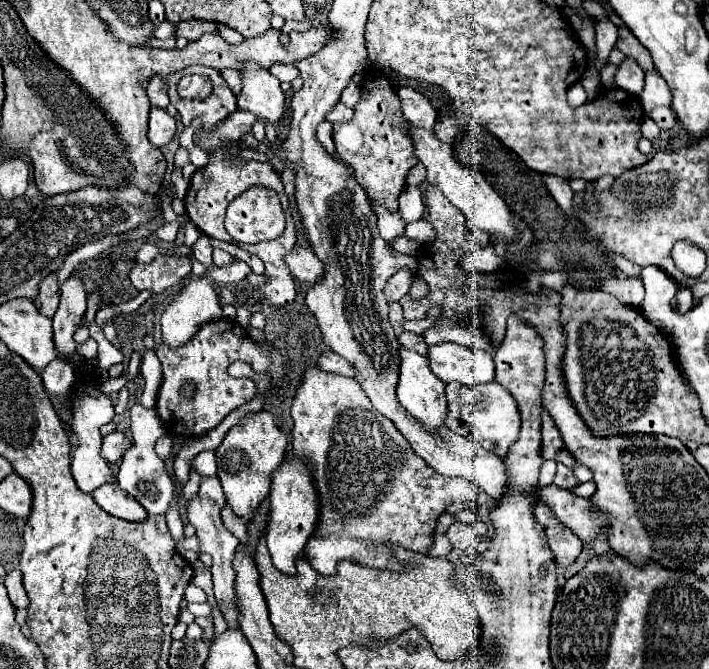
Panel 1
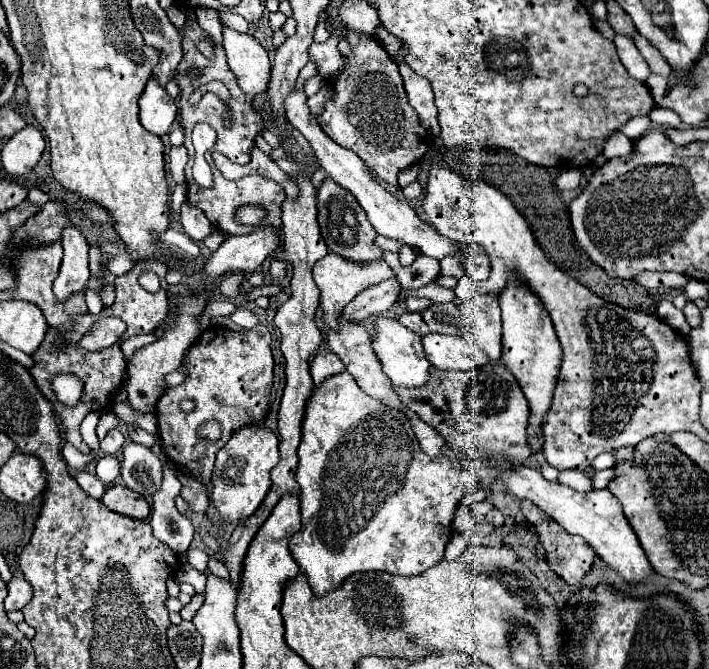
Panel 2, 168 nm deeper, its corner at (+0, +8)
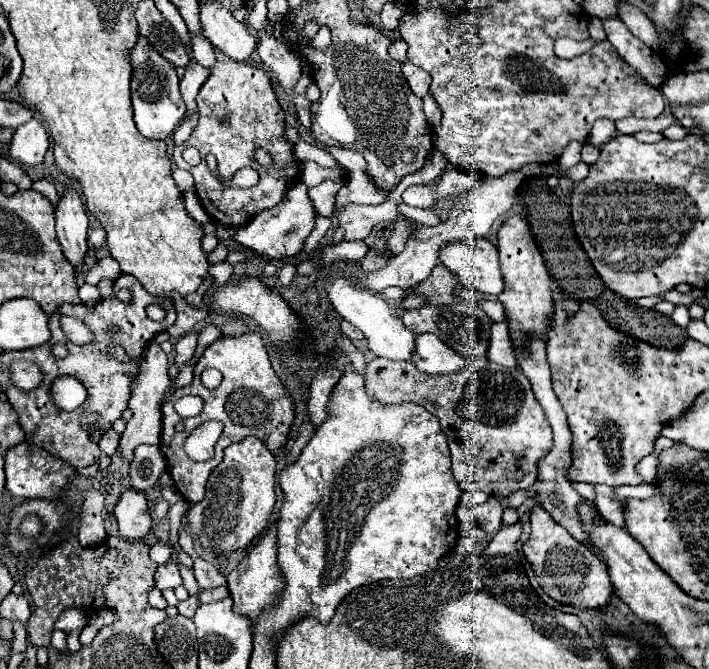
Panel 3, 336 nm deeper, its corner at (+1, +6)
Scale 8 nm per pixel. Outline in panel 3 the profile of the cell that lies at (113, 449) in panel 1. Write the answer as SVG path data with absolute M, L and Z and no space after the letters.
M108 430L108 432L100 438L98 446L100 446L100 450L102 450L104 454L112 456L112 454L116 454L116 450L118 450L118 440L120 440L120 436L118 436L114 430Z

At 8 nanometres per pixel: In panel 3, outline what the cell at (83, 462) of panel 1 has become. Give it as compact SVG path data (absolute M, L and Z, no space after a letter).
M88 490L86 500L82 506L80 518L80 530L78 530L78 542L84 548L100 546L106 540L106 530L104 530L104 518L102 518L102 508L104 508L104 496L98 490Z

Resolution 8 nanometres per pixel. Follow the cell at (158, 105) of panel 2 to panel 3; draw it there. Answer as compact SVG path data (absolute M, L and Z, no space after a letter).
M140 34L134 48L130 50L130 64L132 64L130 88L132 88L134 122L142 136L164 140L180 126L180 122L186 116L186 104L180 96L180 80L176 76L176 68L168 64L168 60L164 60L164 56L160 56L160 52L156 52L152 44L148 44L148 40L144 40L144 36Z

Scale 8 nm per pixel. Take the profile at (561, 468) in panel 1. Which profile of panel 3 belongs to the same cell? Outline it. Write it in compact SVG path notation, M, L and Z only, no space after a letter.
M594 486L596 488L596 508L606 518L606 522L624 528L624 504L626 500L618 500L614 496L614 490L608 486Z

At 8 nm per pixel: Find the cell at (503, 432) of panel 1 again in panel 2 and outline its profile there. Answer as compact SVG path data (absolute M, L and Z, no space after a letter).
M499 364L473 368L469 372L441 372L431 368L431 380L423 388L409 390L395 386L395 392L405 406L417 412L421 420L435 426L455 450L465 454L467 460L461 464L467 472L477 476L483 486L493 486L497 482L497 474L493 474L483 458L507 454L515 464L523 464L531 456L527 444L529 404L515 376Z

